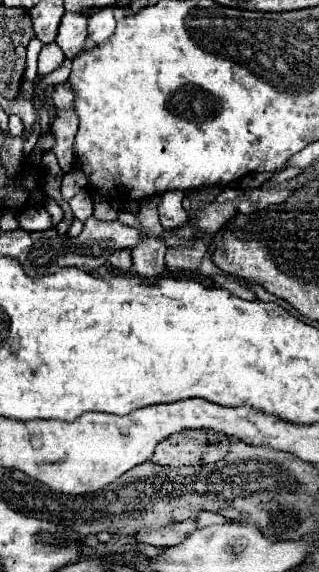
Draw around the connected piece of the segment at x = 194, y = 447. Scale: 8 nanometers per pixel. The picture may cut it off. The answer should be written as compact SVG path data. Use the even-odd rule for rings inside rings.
M184 430L156 446L152 462L168 466L200 466L226 456L226 436L216 430Z

